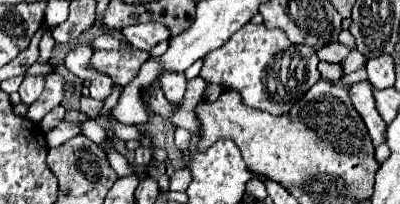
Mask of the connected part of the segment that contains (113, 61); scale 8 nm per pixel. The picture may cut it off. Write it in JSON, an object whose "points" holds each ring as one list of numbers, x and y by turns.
{"points":[[121,46,119,52,115,50,95,50,91,58,91,68,103,74,111,74,115,84,129,84,135,74,139,72,141,64,149,60,149,52,145,50,131,50]]}

